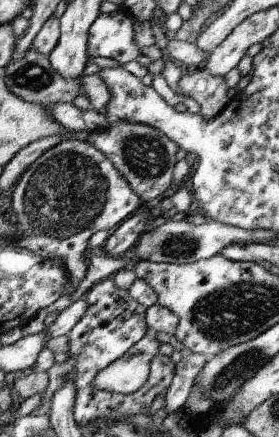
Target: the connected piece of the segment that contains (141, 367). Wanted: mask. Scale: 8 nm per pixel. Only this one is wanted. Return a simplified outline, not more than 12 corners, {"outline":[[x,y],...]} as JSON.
{"outline":[[154,333],[100,370],[92,386],[132,394],[161,344]]}

